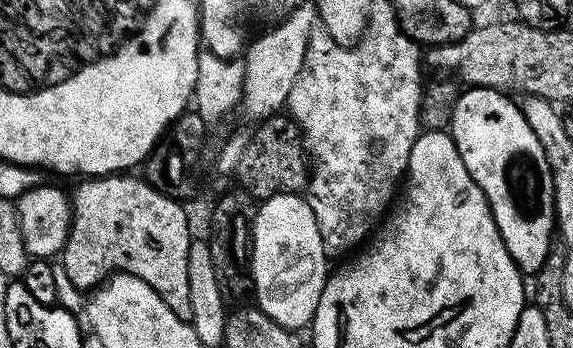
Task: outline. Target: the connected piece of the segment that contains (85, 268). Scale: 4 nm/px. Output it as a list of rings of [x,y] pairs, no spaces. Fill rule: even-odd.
[[[126,172],[109,176],[94,176],[82,180],[72,190],[72,217],[66,247],[62,249],[60,263],[67,270],[68,279],[79,292],[90,292],[103,285],[115,272],[125,272],[144,280],[176,312],[178,318],[190,320],[191,301],[188,300],[188,252],[192,241],[190,222],[181,201],[160,193],[141,177],[129,178]]]

